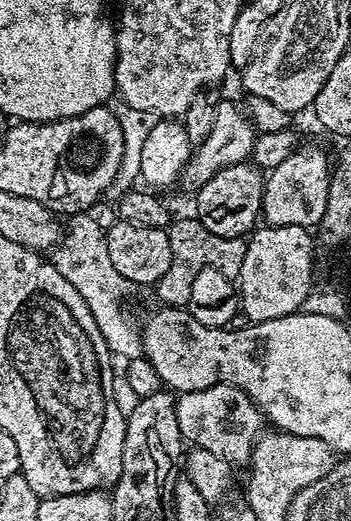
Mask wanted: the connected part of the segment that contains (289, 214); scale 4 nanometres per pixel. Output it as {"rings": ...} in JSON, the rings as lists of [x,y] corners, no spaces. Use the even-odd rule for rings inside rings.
{"rings":[[[297,147],[296,151],[267,173],[264,182],[264,206],[262,220],[268,226],[302,226],[309,230],[319,225],[322,214],[326,214],[326,194],[330,160],[316,148]]]}

